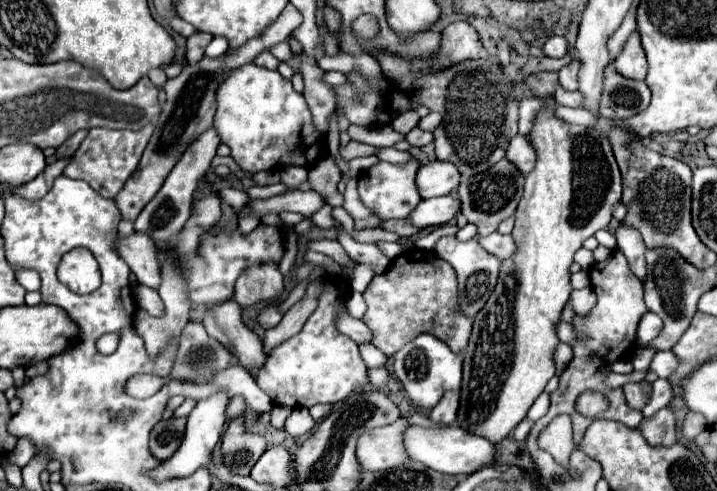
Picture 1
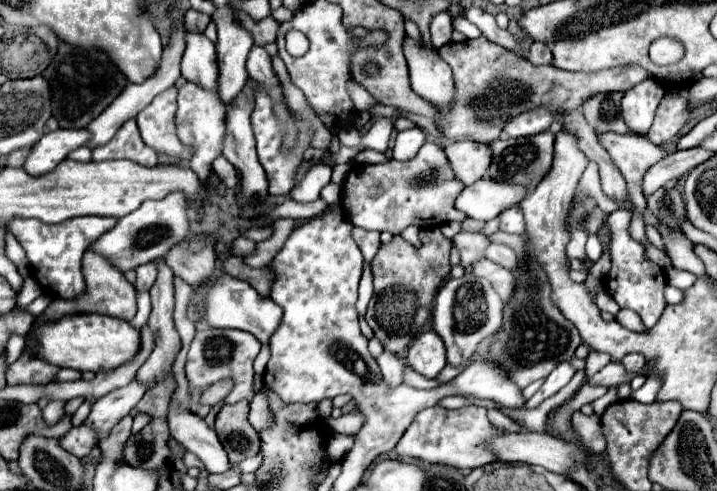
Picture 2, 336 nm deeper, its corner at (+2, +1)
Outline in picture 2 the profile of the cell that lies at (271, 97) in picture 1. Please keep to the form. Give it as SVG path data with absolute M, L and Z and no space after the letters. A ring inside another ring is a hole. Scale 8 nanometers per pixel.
M186 34L186 52L182 56L182 76L204 90L218 92L216 48L204 34Z

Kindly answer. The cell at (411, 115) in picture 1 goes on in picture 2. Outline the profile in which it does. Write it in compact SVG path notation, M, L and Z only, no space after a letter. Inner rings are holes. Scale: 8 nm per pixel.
M412 128L412 130L404 130L398 132L392 154L396 160L410 160L418 154L420 146L426 142L426 136L420 128Z

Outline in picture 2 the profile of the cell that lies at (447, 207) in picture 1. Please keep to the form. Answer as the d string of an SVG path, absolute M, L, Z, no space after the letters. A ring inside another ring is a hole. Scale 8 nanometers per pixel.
M480 178L458 194L454 206L468 218L486 222L496 218L502 210L520 204L522 198L524 194L520 186L506 186L490 178Z

